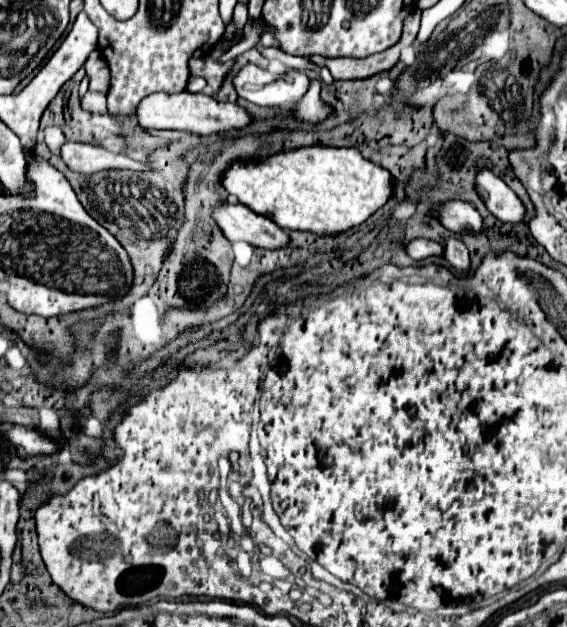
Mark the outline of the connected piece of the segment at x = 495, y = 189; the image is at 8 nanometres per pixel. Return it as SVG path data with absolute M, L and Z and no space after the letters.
M490 169L476 171L476 191L484 201L486 209L498 217L502 223L518 223L522 221L526 209L516 197L516 193Z

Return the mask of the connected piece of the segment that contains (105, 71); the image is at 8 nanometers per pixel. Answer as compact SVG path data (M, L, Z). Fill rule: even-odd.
M96 49L86 65L84 65L88 77L90 77L90 89L92 91L102 91L102 93L108 93L108 85L110 85L110 69L108 69L108 63L104 61L104 55Z

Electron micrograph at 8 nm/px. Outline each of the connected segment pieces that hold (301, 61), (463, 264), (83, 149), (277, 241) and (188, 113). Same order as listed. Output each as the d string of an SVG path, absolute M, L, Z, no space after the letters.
M258 43L256 49L269 60L270 72L284 73L288 69L302 69L302 71L306 71L306 69L314 71L316 69L308 59L304 59L304 57L292 57L292 55L282 52L278 48L264 48Z
M446 237L444 241L442 241L442 247L444 247L444 259L452 265L452 267L456 267L458 271L468 271L470 269L470 259L468 259L468 249L466 249L466 245L464 245L464 241L462 239L458 239L458 237Z
M66 141L60 149L60 157L70 169L76 169L78 173L94 173L100 169L134 169L134 171L148 169L148 165L132 161L124 153L112 153L104 147L76 141Z
M222 201L212 209L212 219L228 241L244 241L262 249L288 245L288 235L272 219L252 213L246 205Z
M186 91L176 95L152 93L144 97L144 101L140 101L140 105L136 107L136 121L144 129L178 129L178 131L192 131L198 135L212 135L230 129L240 131L252 123L250 115L238 105L216 101L206 93L186 93Z

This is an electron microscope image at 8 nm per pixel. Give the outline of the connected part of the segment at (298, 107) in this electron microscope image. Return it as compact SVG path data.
M312 79L310 81L310 89L302 97L302 101L294 105L294 113L296 113L296 117L300 121L318 123L318 121L322 121L332 111L330 105L320 101L320 84L319 80Z

